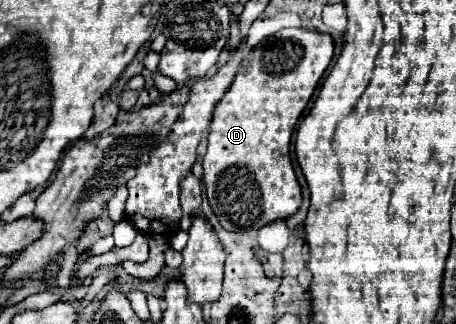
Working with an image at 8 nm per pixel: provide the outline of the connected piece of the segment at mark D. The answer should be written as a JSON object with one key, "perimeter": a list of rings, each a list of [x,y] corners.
{"perimeter":[[[285,28],[283,32],[267,36],[243,58],[231,88],[213,110],[207,154],[203,158],[207,200],[225,230],[259,230],[265,224],[285,220],[299,210],[301,188],[291,166],[289,142],[293,128],[311,100],[323,72],[331,64],[331,58],[333,38],[305,28]]]}

